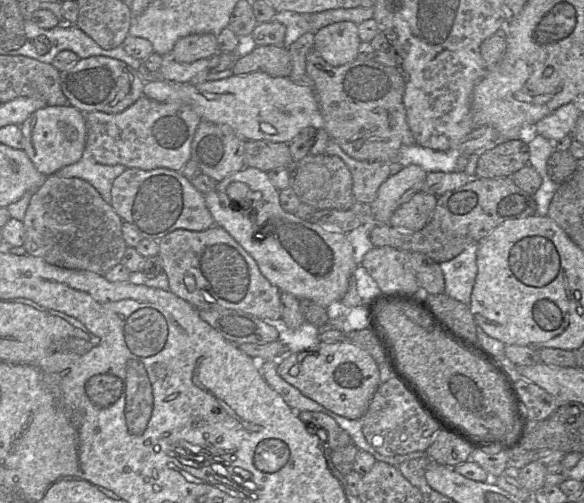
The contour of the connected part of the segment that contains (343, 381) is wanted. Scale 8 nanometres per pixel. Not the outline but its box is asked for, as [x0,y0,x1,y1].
[277,342,380,419]

